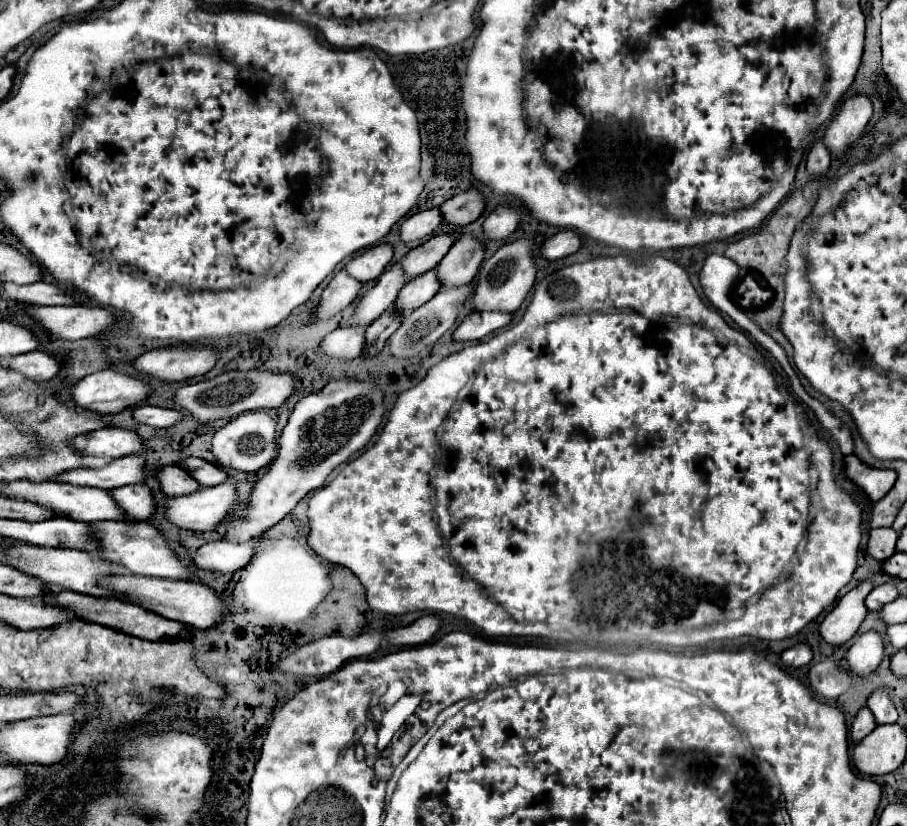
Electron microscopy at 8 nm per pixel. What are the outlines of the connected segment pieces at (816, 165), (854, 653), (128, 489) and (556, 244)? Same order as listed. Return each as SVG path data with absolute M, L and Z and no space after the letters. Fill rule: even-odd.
M818 139L818 141L812 145L810 153L808 153L806 167L808 167L810 173L816 173L816 175L818 175L818 173L826 173L826 171L828 171L828 165L830 165L830 151L826 149L824 141Z
M878 631L862 633L848 649L848 665L858 675L868 675L876 671L882 657L884 657L884 639Z
M126 485L122 489L114 489L112 497L128 515L132 515L132 519L148 521L156 513L156 499L146 485Z
M568 229L568 231L560 231L554 237L546 239L540 253L542 253L542 257L556 261L556 259L564 259L564 257L576 253L580 247L582 247L580 235L572 229Z

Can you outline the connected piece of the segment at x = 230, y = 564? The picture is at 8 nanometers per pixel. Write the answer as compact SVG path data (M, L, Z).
M218 539L202 545L196 551L196 565L204 571L214 573L232 573L242 569L254 555L252 543L236 543L230 539Z

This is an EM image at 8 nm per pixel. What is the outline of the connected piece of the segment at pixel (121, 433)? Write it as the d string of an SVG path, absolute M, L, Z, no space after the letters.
M106 427L86 435L78 435L72 445L84 455L108 455L114 459L142 453L146 449L144 441L136 435L136 431L120 427Z

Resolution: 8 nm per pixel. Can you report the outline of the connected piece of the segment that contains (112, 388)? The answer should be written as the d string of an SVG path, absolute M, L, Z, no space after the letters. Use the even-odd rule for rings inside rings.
M104 369L84 377L74 389L72 397L76 405L106 415L106 413L120 413L128 407L140 405L152 393L150 385L144 383L140 377Z

